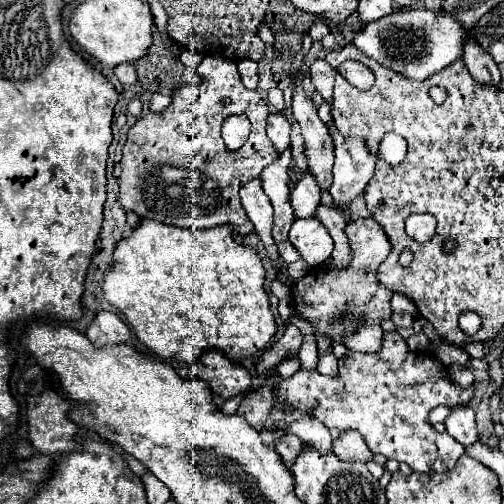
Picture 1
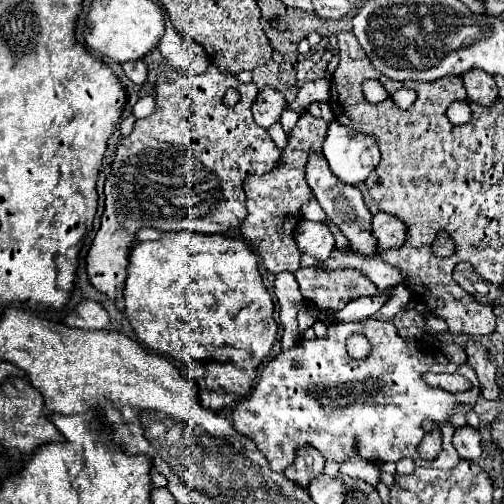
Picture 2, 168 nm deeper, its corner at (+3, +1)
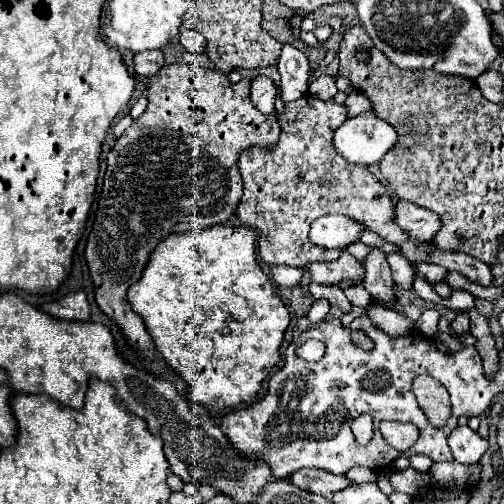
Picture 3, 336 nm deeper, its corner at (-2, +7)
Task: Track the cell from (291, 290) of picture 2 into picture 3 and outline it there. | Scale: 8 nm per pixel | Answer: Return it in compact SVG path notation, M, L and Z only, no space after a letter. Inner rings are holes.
M272 265L272 273L274 273L274 281L280 287L294 287L300 283L302 279L302 269L292 269L292 267L284 267L284 265Z

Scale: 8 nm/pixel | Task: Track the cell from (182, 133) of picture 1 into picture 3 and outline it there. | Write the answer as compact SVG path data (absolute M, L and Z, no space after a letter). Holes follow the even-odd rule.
M184 47L182 50L182 61L166 65L156 75L148 77L146 111L134 119L108 153L108 171L104 175L100 201L86 243L86 263L98 307L120 327L126 343L146 361L154 361L154 343L148 337L142 319L132 311L130 303L124 301L128 287L140 279L150 253L158 247L160 233L170 233L178 223L192 223L204 229L228 221L242 197L242 175L238 171L240 153L252 145L272 147L280 137L276 115L264 115L252 105L248 97L250 79L230 83L228 75L220 73L206 53L189 53Z

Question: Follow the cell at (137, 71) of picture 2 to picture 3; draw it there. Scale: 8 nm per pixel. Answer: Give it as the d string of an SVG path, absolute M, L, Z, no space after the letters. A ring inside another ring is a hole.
M146 51L146 53L138 53L134 57L134 65L136 65L136 73L142 77L150 77L154 73L158 73L166 63L164 63L164 53L162 51Z

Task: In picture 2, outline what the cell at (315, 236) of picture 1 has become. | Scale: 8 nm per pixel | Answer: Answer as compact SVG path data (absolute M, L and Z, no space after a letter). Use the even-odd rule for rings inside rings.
M301 219L295 227L295 241L301 253L307 253L317 259L327 259L335 247L335 239L325 223L315 223Z

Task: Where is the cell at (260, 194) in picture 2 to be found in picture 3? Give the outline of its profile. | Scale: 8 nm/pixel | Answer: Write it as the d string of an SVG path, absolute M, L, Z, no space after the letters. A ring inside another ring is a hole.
M300 97L284 105L284 113L278 115L282 127L280 139L272 149L258 149L248 155L244 151L238 159L240 175L244 181L244 193L236 207L238 219L252 227L258 235L258 251L268 265L290 265L306 267L314 261L336 261L342 249L320 249L308 241L310 223L316 217L328 213L348 215L360 223L368 223L368 229L378 233L382 239L396 243L404 257L410 261L426 261L446 267L448 271L458 271L470 281L480 285L492 283L490 267L466 253L440 251L432 243L410 239L400 225L394 221L394 203L386 187L370 173L366 165L352 165L344 161L336 147L332 145L334 131L344 123L348 111L334 99L322 101L318 97Z

